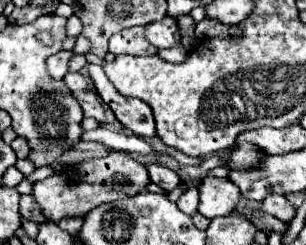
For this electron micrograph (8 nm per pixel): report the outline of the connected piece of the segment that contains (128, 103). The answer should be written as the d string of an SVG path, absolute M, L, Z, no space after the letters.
M89 64L89 74L95 82L95 88L99 92L99 96L103 98L103 102L113 110L113 114L117 116L117 120L129 128L135 136L147 138L147 136L155 136L155 122L153 122L153 112L151 108L139 100L139 98L127 98L123 94L119 94L115 90L115 86L111 86L109 78L105 76L101 66Z

